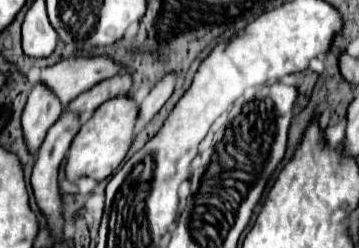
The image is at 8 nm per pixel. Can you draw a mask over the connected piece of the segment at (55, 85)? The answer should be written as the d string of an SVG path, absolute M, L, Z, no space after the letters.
M93 57L93 59L65 59L53 67L41 69L39 83L55 93L61 105L69 105L77 95L89 91L97 83L119 73L119 65L115 65L109 57Z

